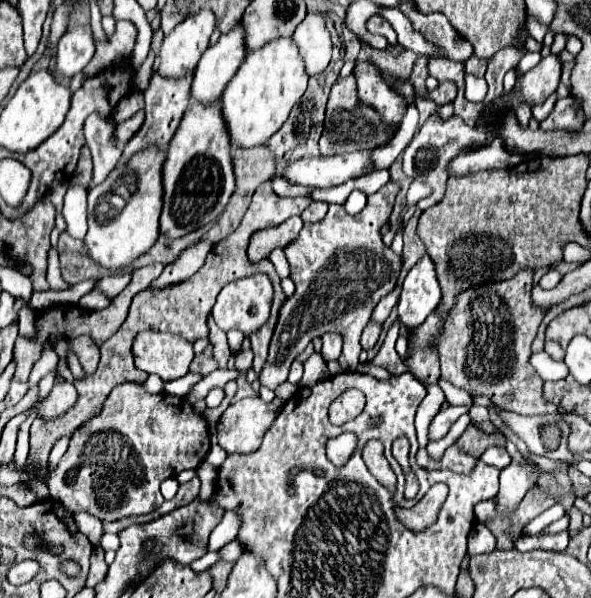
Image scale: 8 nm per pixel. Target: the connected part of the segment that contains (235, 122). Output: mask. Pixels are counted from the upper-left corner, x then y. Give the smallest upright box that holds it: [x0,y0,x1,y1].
[222,37,306,147]

